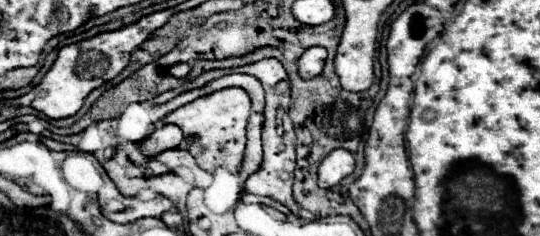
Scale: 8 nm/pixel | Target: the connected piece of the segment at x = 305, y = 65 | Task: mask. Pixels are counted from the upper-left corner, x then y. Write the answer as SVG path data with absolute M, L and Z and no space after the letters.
M320 46L308 48L300 58L298 58L298 72L304 80L316 78L322 74L324 68L324 60L326 60L326 50Z

